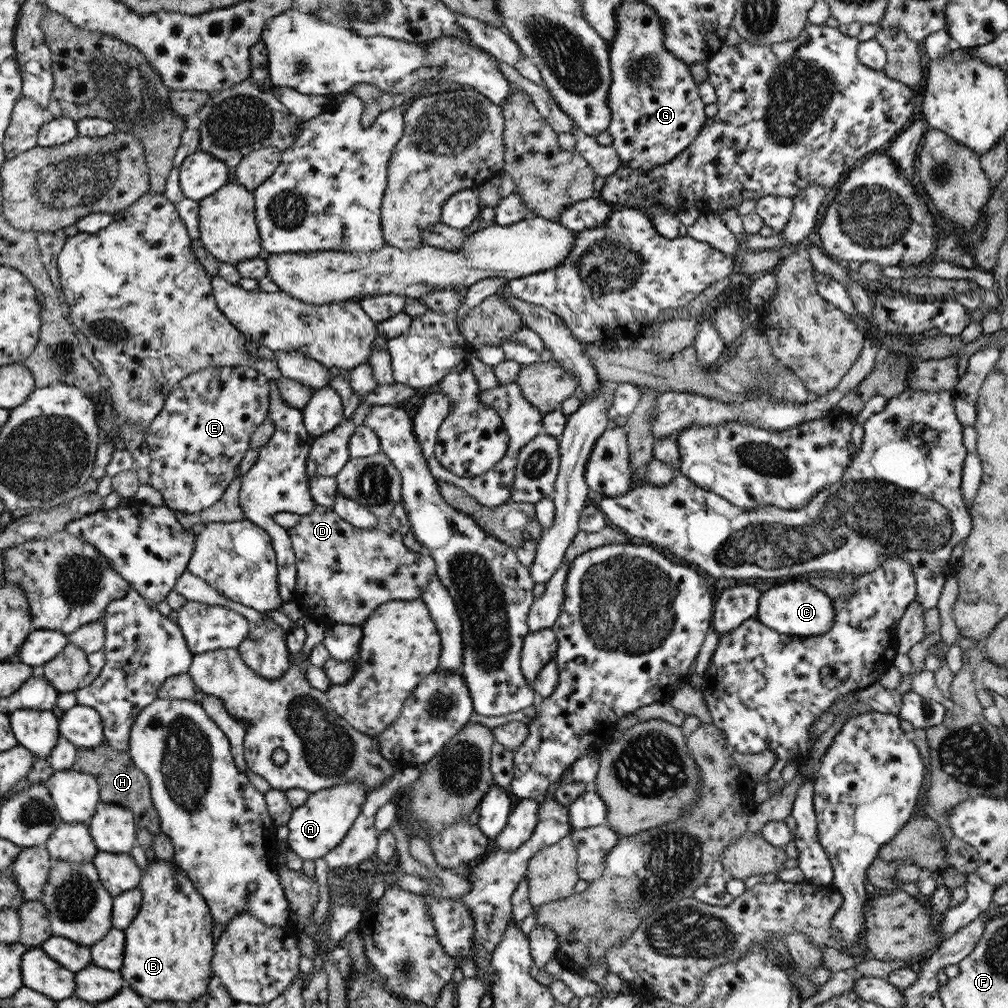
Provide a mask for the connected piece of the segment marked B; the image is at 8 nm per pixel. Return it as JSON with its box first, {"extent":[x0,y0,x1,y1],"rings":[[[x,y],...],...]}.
{"extent":[120,858,214,1002],"rings":[[[155,858],[152,861],[148,860],[146,869],[143,870],[141,882],[138,883],[137,888],[142,892],[142,902],[140,906],[140,911],[136,919],[130,923],[130,927],[125,931],[125,958],[124,967],[120,970],[121,976],[125,980],[125,984],[129,986],[130,989],[138,992],[142,995],[148,1002],[153,1001],[174,1001],[183,1000],[184,1002],[192,1002],[194,999],[202,998],[202,995],[206,994],[206,989],[209,987],[210,981],[210,962],[213,962],[212,956],[214,956],[214,940],[212,938],[212,916],[210,916],[211,909],[209,904],[202,896],[202,893],[194,887],[194,883],[188,879],[188,874],[182,869],[178,869],[178,865],[172,863],[173,860],[163,860]]]}

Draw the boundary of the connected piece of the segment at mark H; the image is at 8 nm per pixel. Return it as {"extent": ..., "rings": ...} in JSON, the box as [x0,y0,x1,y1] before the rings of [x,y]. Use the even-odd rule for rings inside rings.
{"extent":[75,740,160,835],"rings":[[[108,740],[106,744],[100,744],[96,748],[77,747],[75,768],[97,777],[100,783],[101,801],[130,808],[134,811],[134,818],[139,827],[147,828],[153,835],[160,833],[160,819],[153,804],[152,786],[148,777],[133,763],[132,757],[127,752],[118,753],[112,744],[108,744]]]}

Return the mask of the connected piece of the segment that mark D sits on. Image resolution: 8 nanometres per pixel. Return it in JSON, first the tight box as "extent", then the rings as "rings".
{"extent":[287,504,436,625],"rings":[[[316,504],[310,514],[300,515],[295,527],[287,529],[295,555],[296,584],[291,600],[298,603],[305,619],[316,618],[326,625],[342,623],[363,625],[374,610],[391,600],[422,598],[422,591],[436,576],[435,563],[426,551],[412,552],[404,546],[403,535],[396,532],[388,521],[378,520],[376,527],[358,528],[338,512]]]}

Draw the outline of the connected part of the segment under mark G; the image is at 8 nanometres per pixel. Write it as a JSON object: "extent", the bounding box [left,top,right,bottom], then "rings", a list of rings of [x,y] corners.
{"extent":[608,3,707,170],"rings":[[[627,3],[617,9],[618,30],[609,44],[612,85],[608,107],[612,120],[608,132],[621,162],[634,170],[652,170],[684,152],[700,134],[707,116],[690,66],[664,46],[664,30],[652,8]]]}

